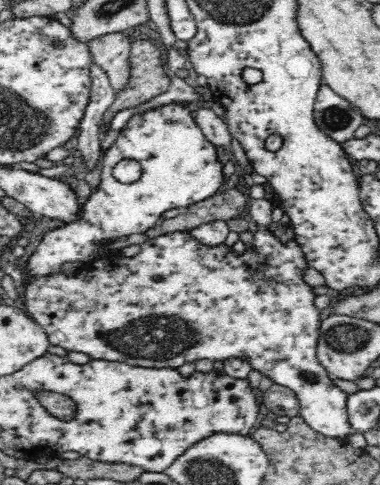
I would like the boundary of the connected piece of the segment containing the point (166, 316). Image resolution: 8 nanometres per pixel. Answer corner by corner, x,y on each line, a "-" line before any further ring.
269,196
252,200
249,213
259,228
253,235
252,248
246,247
240,256
225,243
204,244
192,232
166,233
148,238
141,244
141,251
132,257
110,254
84,264
75,275
62,273
38,279
25,288
26,312
43,327
50,344
88,355
92,360
178,370
186,362
196,360
244,359
254,371
295,392
299,415
310,428
324,436
347,439
356,433
349,421
349,394
334,384
317,357
323,320
322,311
314,306
313,285
304,282
309,261
294,238
282,244
266,228
270,226
271,212

